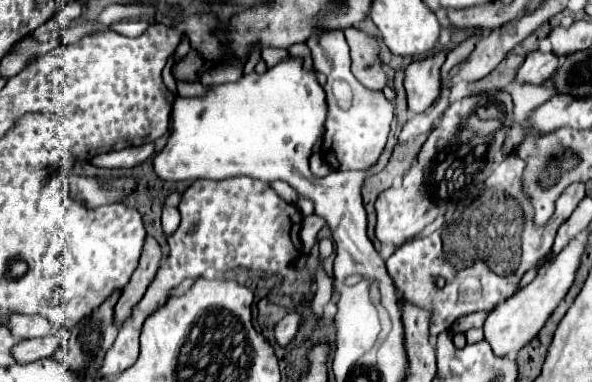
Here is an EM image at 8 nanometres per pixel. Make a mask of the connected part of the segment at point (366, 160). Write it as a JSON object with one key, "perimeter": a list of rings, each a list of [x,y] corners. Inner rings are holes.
{"perimeter":[[[325,32],[321,36],[311,36],[307,40],[311,48],[315,70],[327,74],[327,84],[323,86],[327,96],[327,122],[323,136],[323,154],[333,170],[367,170],[377,164],[389,134],[389,126],[393,120],[393,104],[385,100],[383,92],[375,92],[365,88],[351,74],[349,46],[345,42],[343,32]]]}

